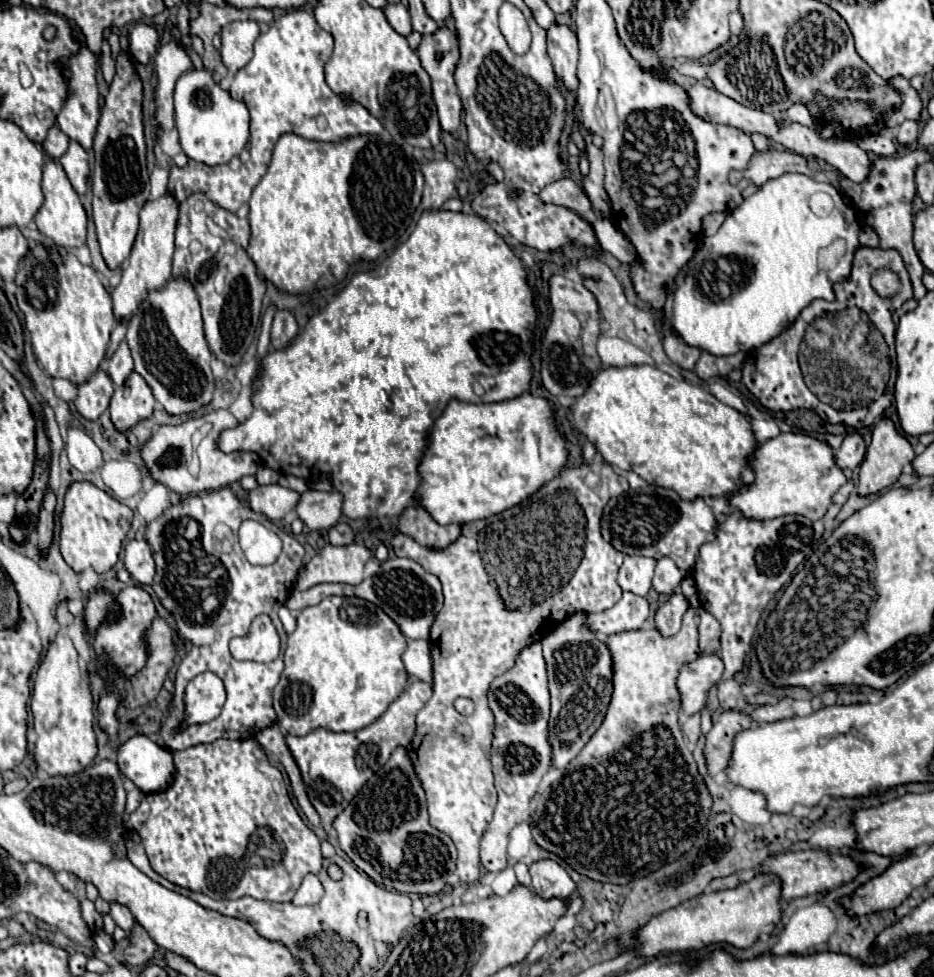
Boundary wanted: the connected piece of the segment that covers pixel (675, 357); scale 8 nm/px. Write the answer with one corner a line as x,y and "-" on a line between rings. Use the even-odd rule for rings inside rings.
669,334
663,340
663,346
665,346
665,352
673,364
681,366
683,370
695,370
695,364
701,356
701,352
697,348
687,346
677,334

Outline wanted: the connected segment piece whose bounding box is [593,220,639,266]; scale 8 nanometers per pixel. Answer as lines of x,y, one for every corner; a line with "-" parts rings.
597,220
593,224
593,230
597,234
597,240
599,240
601,248
605,252
611,252
619,262
631,264
631,266
639,262
635,246
623,236
623,232
619,232
615,228
615,224
611,220

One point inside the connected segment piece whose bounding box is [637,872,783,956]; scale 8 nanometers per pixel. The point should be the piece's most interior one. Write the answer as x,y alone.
737,916

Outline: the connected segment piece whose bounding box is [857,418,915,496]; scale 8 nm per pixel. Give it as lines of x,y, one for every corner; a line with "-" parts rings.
889,418
879,420
873,428
873,440
867,448
867,454
865,454
863,462
861,462
857,494
859,496
869,496
869,494
877,494
877,492
889,488
893,482
897,482
903,466
909,464
913,458
915,458
915,452
913,452
909,440
897,432
895,424

